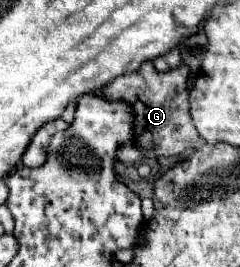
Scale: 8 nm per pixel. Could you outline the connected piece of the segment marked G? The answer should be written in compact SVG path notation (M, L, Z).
M148 61L140 67L136 73L122 75L108 83L102 91L102 99L106 101L124 101L132 107L134 115L134 145L146 153L154 151L162 157L180 155L188 149L194 149L200 143L200 137L196 135L196 127L188 115L188 75L190 69L182 63L180 67L160 73L154 69L154 65Z

